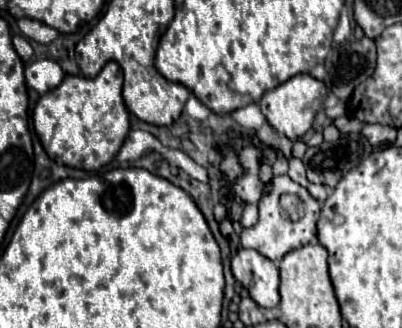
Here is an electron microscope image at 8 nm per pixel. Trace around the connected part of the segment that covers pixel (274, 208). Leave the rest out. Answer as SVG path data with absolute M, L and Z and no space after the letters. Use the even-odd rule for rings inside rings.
M288 176L272 178L274 190L270 196L260 198L260 220L250 230L242 230L240 242L244 248L254 248L272 262L280 262L288 252L310 244L316 238L316 224L320 218L320 204Z

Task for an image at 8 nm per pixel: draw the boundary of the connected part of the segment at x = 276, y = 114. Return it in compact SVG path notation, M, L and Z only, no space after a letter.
M298 74L294 78L290 78L288 82L284 82L282 86L266 92L258 106L262 110L262 114L266 116L268 124L280 134L280 136L286 136L290 140L300 140L310 128L312 128L312 122L314 122L314 116L316 112L322 108L324 104L324 98L328 96L328 90L324 86L324 82L312 78L310 74Z

